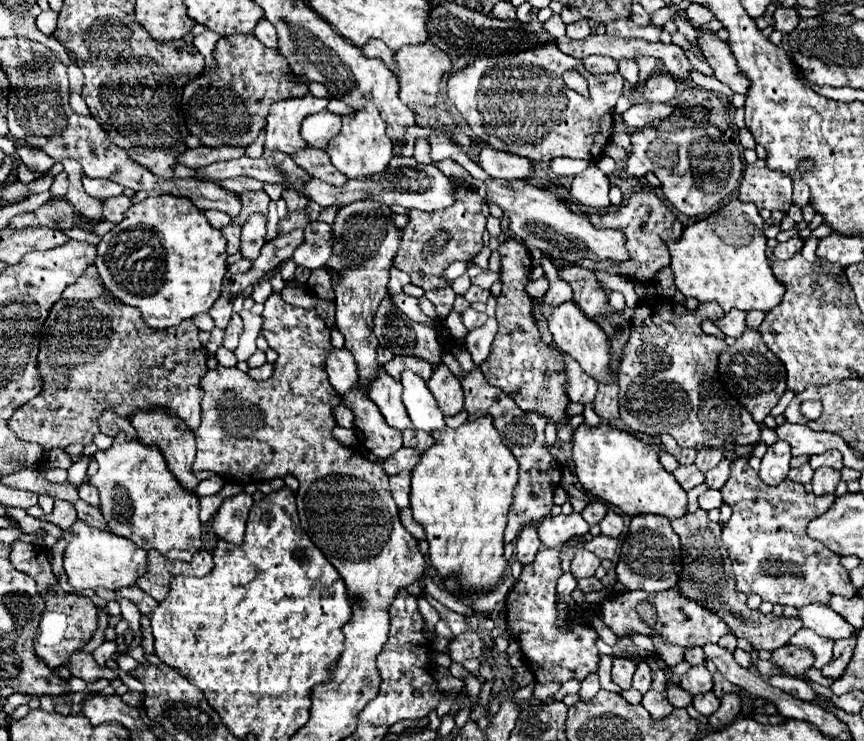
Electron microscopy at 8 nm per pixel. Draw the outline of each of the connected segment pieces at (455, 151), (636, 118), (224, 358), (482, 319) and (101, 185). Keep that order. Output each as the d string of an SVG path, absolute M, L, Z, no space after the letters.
M428 135L426 139L428 139L428 143L432 145L430 157L432 157L434 163L444 161L444 159L452 159L452 161L460 163L474 179L480 179L480 181L488 181L488 179L490 179L490 177L482 171L482 167L480 167L466 151L460 149L460 145L456 145L456 143L450 141L450 137L446 137L446 135Z
M644 103L644 105L634 105L630 107L626 113L622 113L624 121L630 127L644 127L648 123L652 123L655 119L663 120L672 114L675 105L667 103Z
M220 347L218 351L216 351L216 361L218 361L218 365L224 365L224 367L236 367L236 357L234 357L234 353L232 351L228 351L226 347Z
M466 309L462 313L462 323L468 327L468 329L476 329L476 327L482 327L486 323L488 315L486 313L480 313L480 311L474 311L474 309Z
M84 175L82 183L84 183L84 189L86 189L88 195L102 199L102 201L124 193L124 187L120 187L120 183L114 183L114 181L108 181L108 179L90 179L90 177Z

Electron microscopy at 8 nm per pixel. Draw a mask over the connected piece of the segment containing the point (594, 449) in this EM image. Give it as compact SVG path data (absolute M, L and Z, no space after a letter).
M600 423L598 427L580 425L572 437L572 459L584 491L618 507L630 517L652 513L672 521L688 513L686 491L676 483L672 473L664 471L658 453L616 427L608 427L606 423Z

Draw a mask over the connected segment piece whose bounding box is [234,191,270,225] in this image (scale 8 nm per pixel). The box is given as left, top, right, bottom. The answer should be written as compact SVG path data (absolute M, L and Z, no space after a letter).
M258 191L258 193L242 193L242 195L240 195L240 201L242 201L242 211L240 211L240 215L234 219L238 225L244 225L250 213L268 215L270 197L268 197L264 191Z

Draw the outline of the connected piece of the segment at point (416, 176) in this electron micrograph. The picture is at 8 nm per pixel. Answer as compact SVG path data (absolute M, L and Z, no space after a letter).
M392 157L388 167L380 175L372 175L364 181L348 179L346 185L342 185L342 187L328 185L320 179L310 179L304 183L300 193L306 199L318 203L320 207L328 207L328 205L346 207L354 201L372 199L372 201L378 201L382 205L402 205L406 209L420 209L420 211L438 211L438 209L450 207L450 203L454 199L454 187L450 187L448 177L444 177L442 171L438 167L432 167L432 165L422 171L422 165L416 163L414 157Z

